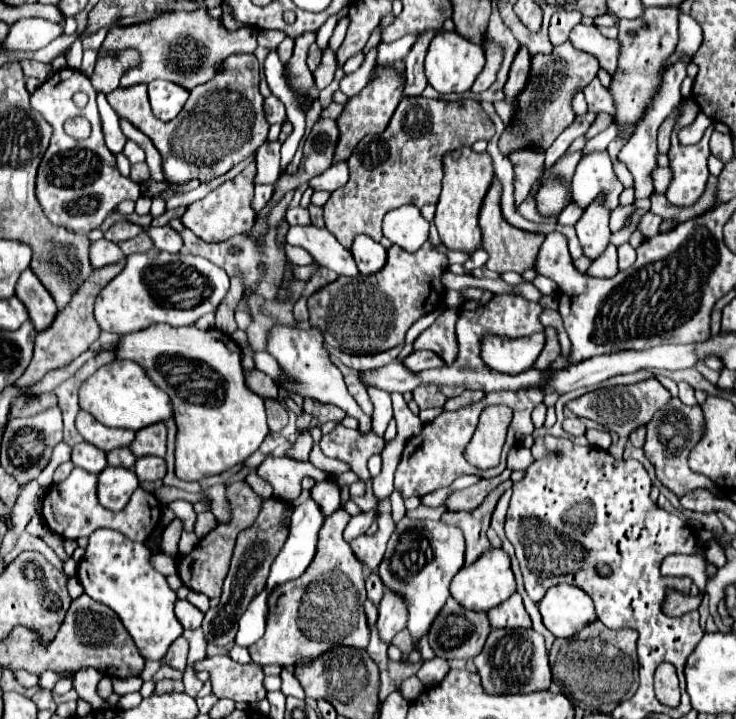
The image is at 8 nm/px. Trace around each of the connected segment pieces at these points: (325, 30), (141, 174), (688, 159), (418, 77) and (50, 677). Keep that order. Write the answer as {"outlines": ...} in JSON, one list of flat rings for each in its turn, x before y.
{"outlines":[[[342,9,340,13,336,13,336,15,328,17,328,21,326,21,326,23,320,27,318,37,316,37,316,43,318,43,320,51,328,47,328,41,330,41,330,37,332,37,332,33,334,33,334,29,336,29,338,21,340,21,340,19,344,19,344,17,346,17,346,13,348,13,348,9]],[[136,163,136,165,132,165,130,177,132,177,134,181,140,181,140,183,148,181,148,177,150,177,150,173,148,173,148,165,146,165,146,163]],[[690,99,690,101,684,105,682,115,680,115,680,119,678,119,678,123,676,123,676,127,674,127,674,131,672,131,672,147,670,147,670,151,668,151,668,157,670,157,670,169,674,171,674,179,672,179,672,183,670,183,670,187,668,187,668,191,666,191,664,195,666,195,666,199,668,199,672,205,676,205,676,207,690,207,690,205,694,205,694,203,698,201,698,197,704,193,704,185,706,185,708,175,710,175,710,173,708,173,708,157,710,157,708,141,710,141,710,135,712,135,712,131,714,131,714,125,710,125,710,127,704,131,702,139,700,139,698,143,694,143,694,145,682,145,682,143,678,141,678,131,684,129,684,127,688,127,688,125,696,119,696,115,698,115,698,105]],[[426,29,424,33,420,33,418,41,410,49,410,53,406,57,408,85,406,85,404,95,422,95,424,87,428,85,426,75,424,75,424,57,426,57,426,49,428,49,428,45,436,33,438,33,436,29]],[[46,671,40,675,40,687,44,689,54,689,54,685,62,679,72,679,74,677,74,671,62,671,62,673,56,673,56,671]]]}

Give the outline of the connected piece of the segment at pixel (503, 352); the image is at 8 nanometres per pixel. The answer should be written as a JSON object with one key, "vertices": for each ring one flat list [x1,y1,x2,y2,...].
{"vertices":[[534,333,532,337,506,339,506,337,484,337,482,357,484,363,500,373,518,375,528,371,536,357,542,353,544,333]]}

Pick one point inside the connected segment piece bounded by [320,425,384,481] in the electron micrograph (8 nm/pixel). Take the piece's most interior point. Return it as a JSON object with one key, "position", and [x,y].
{"position":[354,448]}

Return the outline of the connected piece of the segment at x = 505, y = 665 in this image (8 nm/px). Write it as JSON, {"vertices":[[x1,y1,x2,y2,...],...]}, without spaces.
{"vertices":[[492,629,484,649,474,657,474,665,484,691,490,695,532,693,548,689,552,683,544,637,534,629]]}

